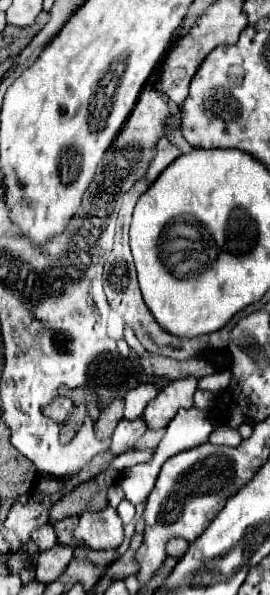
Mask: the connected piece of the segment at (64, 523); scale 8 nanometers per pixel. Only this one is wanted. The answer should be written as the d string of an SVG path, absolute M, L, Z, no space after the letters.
M66 517L66 519L58 521L58 523L54 525L58 543L62 543L62 545L70 545L70 547L82 545L80 541L74 539L74 529L76 529L76 525L78 525L78 517Z

